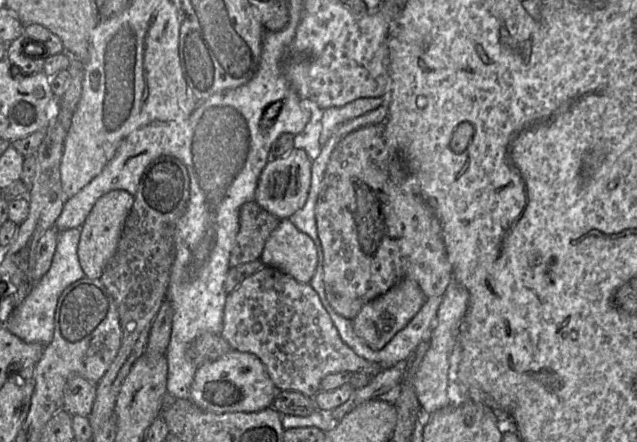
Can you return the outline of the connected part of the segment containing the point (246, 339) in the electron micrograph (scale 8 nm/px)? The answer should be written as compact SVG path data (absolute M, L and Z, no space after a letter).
M262 266L227 294L220 335L232 350L257 356L280 391L298 391L308 397L314 397L326 375L350 372L373 376L382 370L377 363L358 356L342 341L318 294L309 283L300 283L271 266Z

